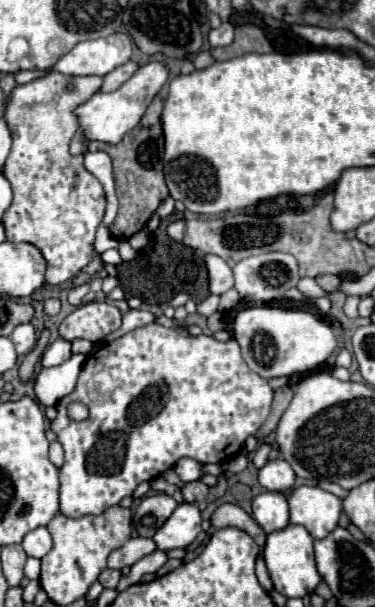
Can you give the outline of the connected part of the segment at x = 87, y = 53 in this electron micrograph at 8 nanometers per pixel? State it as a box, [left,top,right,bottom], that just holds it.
[16,33,132,83]

